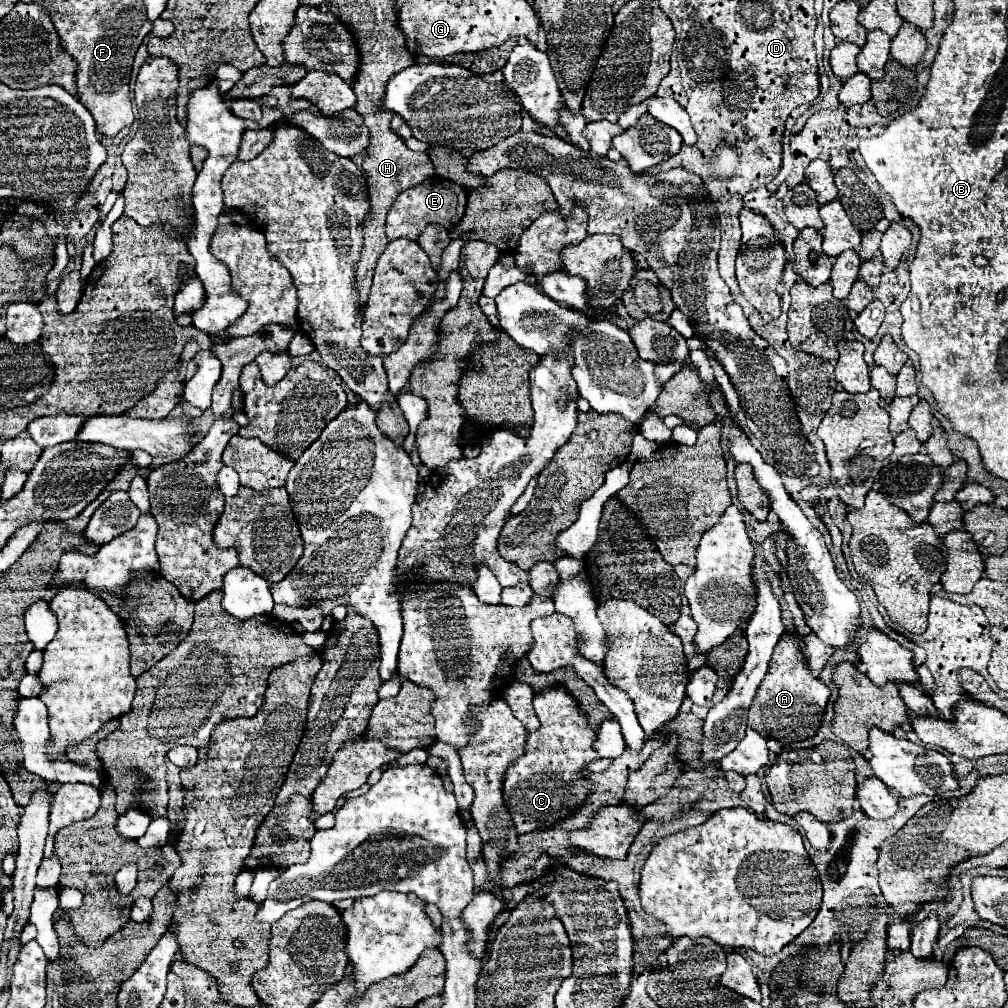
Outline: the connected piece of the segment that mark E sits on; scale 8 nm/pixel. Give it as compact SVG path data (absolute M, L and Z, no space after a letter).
M431 177L425 179L423 183L401 191L393 203L393 207L387 213L387 237L399 239L399 237L407 237L407 239L417 239L419 233L429 225L429 223L441 223L443 227L453 227L465 211L465 203L467 203L467 189L459 187L443 177Z

